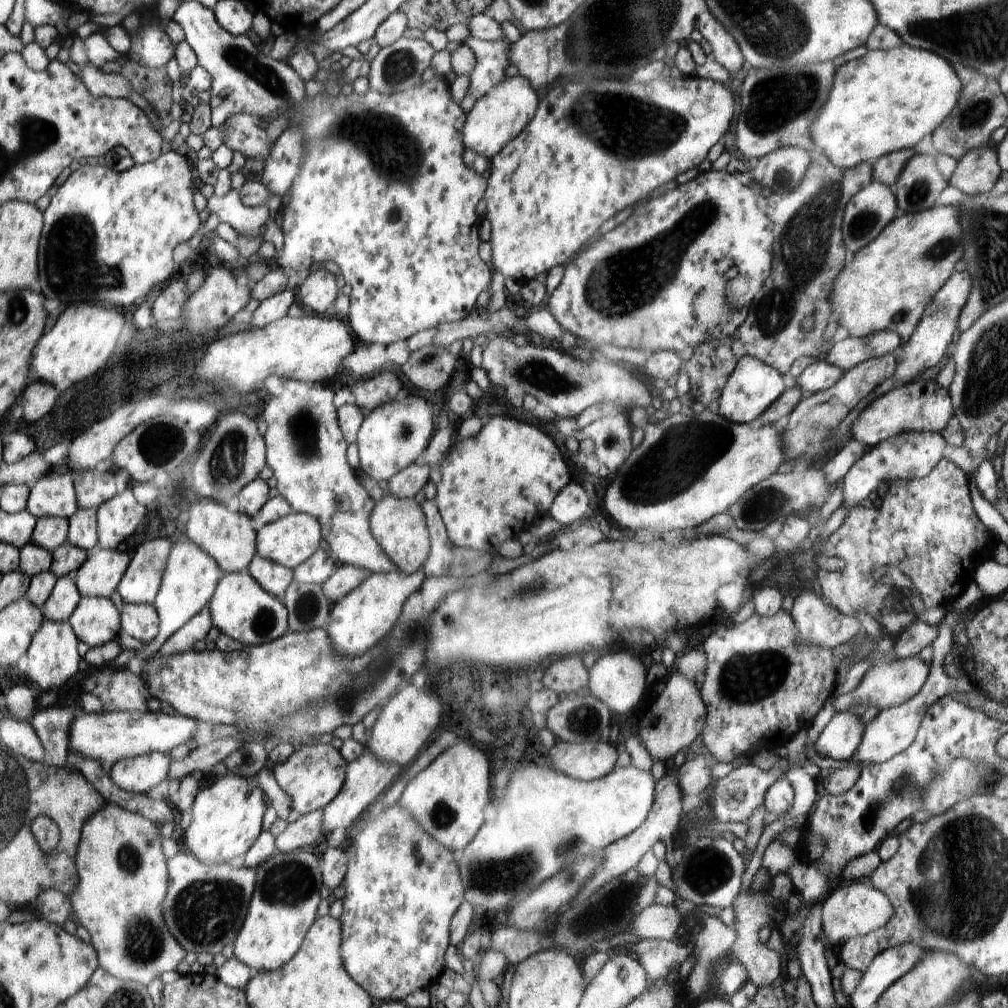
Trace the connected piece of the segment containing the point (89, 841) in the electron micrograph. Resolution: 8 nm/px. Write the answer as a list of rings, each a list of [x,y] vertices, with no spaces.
[[[108,802],[83,827],[83,844],[79,848],[79,873],[83,882],[73,898],[75,914],[92,936],[99,950],[101,966],[118,978],[144,983],[149,987],[164,972],[178,970],[187,960],[187,951],[172,934],[164,916],[164,901],[171,886],[168,859],[164,854],[161,825],[143,814]]]

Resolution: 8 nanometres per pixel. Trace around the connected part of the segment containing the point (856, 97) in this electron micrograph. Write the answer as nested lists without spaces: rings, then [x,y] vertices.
[[[906,44],[890,50],[867,51],[863,57],[836,68],[835,74],[832,98],[828,98],[828,106],[820,110],[820,118],[811,122],[810,133],[813,142],[818,140],[818,146],[831,162],[845,169],[863,162],[873,165],[888,153],[914,149],[926,134],[934,133],[946,120],[962,92],[962,82],[948,60]]]

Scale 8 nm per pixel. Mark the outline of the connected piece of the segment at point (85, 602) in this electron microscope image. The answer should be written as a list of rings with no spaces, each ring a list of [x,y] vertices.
[[[83,597],[79,609],[73,614],[70,622],[81,642],[87,643],[90,647],[107,645],[124,633],[123,614],[108,597]]]

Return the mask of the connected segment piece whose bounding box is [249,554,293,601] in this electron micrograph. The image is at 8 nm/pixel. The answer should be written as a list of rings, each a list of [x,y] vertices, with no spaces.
[[[256,554],[251,562],[249,573],[253,575],[264,588],[281,601],[293,581],[293,570],[276,564]]]

